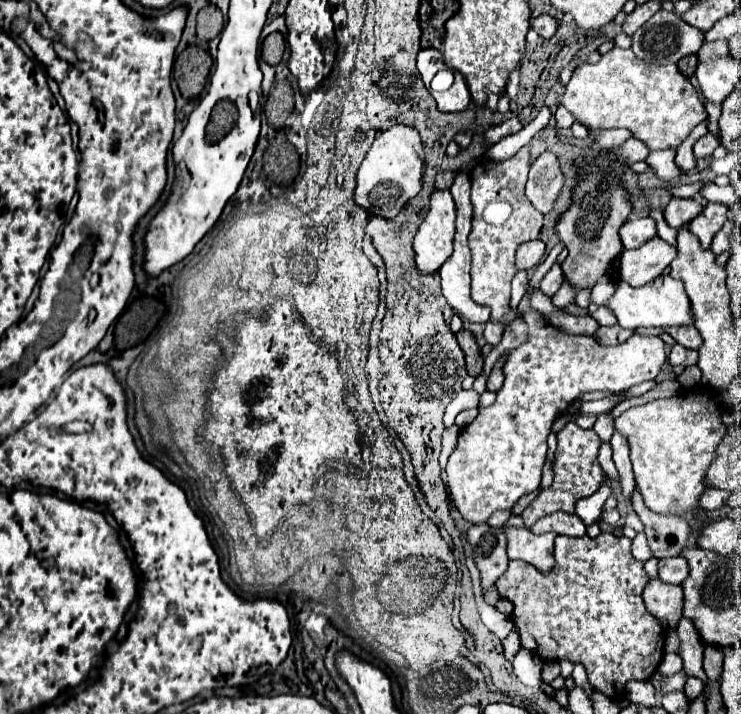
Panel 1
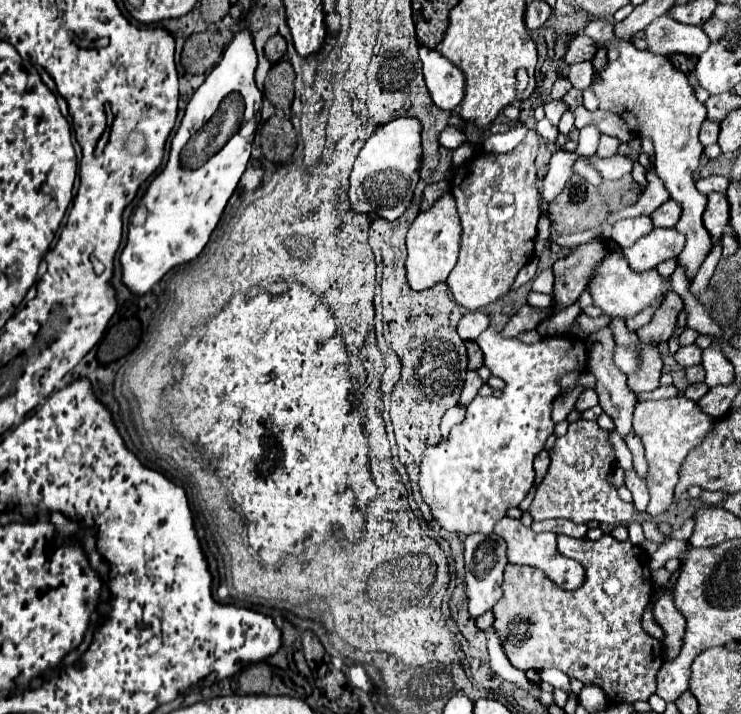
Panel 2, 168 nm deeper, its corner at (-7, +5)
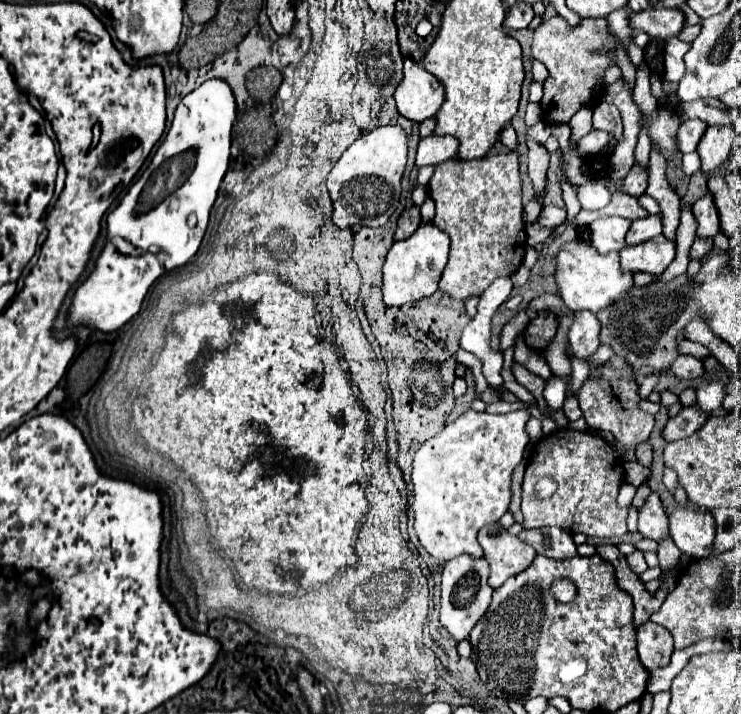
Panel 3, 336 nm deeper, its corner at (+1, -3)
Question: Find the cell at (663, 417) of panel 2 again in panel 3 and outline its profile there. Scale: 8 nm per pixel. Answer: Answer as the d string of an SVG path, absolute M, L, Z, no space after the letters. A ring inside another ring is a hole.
M650 494L644 508L640 510L640 520L638 520L638 532L644 538L656 540L658 544L668 538L668 524L666 524L668 516L662 508L662 502L658 498L658 494Z

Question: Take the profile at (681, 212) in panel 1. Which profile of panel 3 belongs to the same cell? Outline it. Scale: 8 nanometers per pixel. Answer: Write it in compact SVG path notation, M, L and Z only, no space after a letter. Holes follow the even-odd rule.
M646 216L642 220L634 220L630 226L630 232L626 234L626 244L636 246L642 244L654 236L662 234L662 220L658 216Z

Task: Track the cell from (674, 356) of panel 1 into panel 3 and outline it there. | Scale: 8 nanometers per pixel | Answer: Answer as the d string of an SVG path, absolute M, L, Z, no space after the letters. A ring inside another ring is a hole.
M678 356L678 360L672 364L672 374L676 374L678 378L684 380L696 380L700 376L706 374L702 360L694 358L694 356Z

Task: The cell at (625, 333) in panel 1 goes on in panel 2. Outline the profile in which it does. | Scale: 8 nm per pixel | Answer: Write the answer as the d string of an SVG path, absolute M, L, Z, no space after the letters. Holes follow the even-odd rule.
M672 292L668 298L663 300L662 306L654 312L652 320L646 326L636 330L638 338L646 344L668 342L678 328L678 314L682 312L682 308L684 308L682 298L676 292Z

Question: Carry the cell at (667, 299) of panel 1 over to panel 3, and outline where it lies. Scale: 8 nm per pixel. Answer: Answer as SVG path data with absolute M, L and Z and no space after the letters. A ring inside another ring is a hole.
M566 242L556 254L556 284L558 294L564 300L564 304L570 310L590 310L598 312L600 308L606 308L610 300L618 300L618 296L626 296L626 292L632 288L632 274L620 270L620 258L618 252L598 254L594 246L584 242Z

